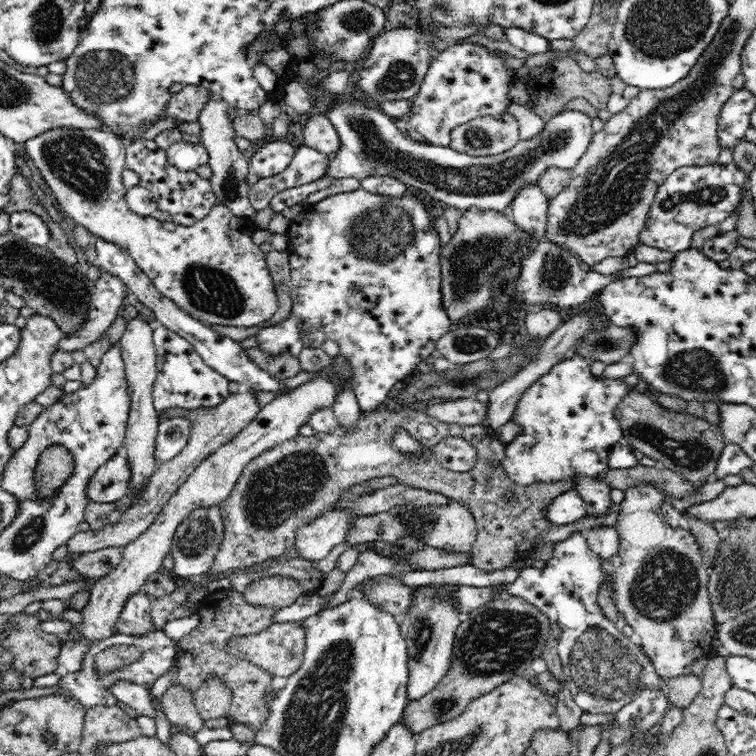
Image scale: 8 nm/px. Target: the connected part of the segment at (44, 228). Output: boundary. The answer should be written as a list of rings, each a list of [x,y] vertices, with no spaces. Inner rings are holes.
[[[18,211],[10,214],[9,230],[18,241],[24,240],[33,245],[47,247],[50,229],[46,222],[30,211]]]

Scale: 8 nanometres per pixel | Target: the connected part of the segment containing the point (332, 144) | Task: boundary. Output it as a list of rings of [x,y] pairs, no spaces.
[[[325,115],[308,118],[301,132],[304,144],[318,152],[328,155],[340,148],[339,134]]]

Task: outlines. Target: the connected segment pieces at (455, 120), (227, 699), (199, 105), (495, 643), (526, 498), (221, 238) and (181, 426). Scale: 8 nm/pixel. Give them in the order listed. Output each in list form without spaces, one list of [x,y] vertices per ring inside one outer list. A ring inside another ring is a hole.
[[[459,40],[443,52],[436,54],[418,95],[413,99],[412,110],[405,117],[409,127],[414,128],[416,132],[420,132],[425,141],[432,146],[449,146],[450,134],[456,126],[474,120],[474,118],[480,118],[480,116],[505,114],[512,102],[510,96],[508,96],[509,86],[517,78],[515,71],[508,69],[503,60],[499,58],[499,53],[480,44],[468,44],[468,42]]]
[[[208,678],[193,694],[199,715],[206,721],[226,716],[231,707],[232,693],[219,678]]]
[[[184,85],[177,94],[173,94],[167,108],[158,120],[163,118],[176,118],[183,122],[196,121],[204,106],[210,100],[211,92],[203,86]]]
[[[516,597],[492,599],[469,613],[469,619],[460,622],[460,626],[456,630],[455,652],[450,670],[444,675],[444,678],[441,678],[432,692],[425,694],[417,701],[408,701],[404,709],[402,722],[406,723],[408,729],[416,736],[431,726],[448,722],[448,720],[460,716],[466,710],[466,706],[472,702],[472,699],[482,694],[488,694],[488,691],[494,690],[497,686],[512,680],[514,677],[527,675],[530,664],[535,659],[542,658],[551,621],[530,602]]]
[[[405,406],[399,409],[384,409],[366,411],[358,418],[358,422],[352,426],[352,430],[345,430],[338,426],[332,432],[315,432],[312,436],[295,436],[292,440],[281,442],[272,446],[270,450],[265,450],[252,458],[236,481],[230,496],[221,503],[221,514],[224,522],[224,537],[220,551],[214,560],[213,566],[204,576],[196,579],[196,583],[188,584],[177,588],[175,592],[158,599],[153,598],[151,608],[151,619],[154,629],[163,630],[164,625],[172,617],[174,608],[178,608],[183,602],[189,600],[188,593],[194,589],[207,586],[208,578],[212,574],[226,572],[228,570],[240,570],[258,565],[274,558],[280,558],[295,546],[297,530],[311,524],[316,518],[327,514],[342,499],[342,492],[352,488],[352,485],[362,484],[371,478],[382,476],[396,476],[399,483],[423,488],[430,492],[439,492],[444,496],[455,501],[460,501],[468,506],[475,517],[477,525],[477,538],[474,547],[471,549],[472,560],[470,565],[480,570],[494,571],[510,567],[515,561],[521,560],[524,555],[530,554],[534,550],[535,541],[553,525],[547,520],[547,508],[550,502],[571,491],[573,488],[579,489],[579,483],[574,478],[568,477],[561,481],[538,481],[529,485],[520,485],[514,482],[508,473],[502,468],[502,456],[505,454],[504,445],[495,437],[495,429],[483,424],[466,426],[460,424],[446,424],[436,418],[428,416],[422,406]],[[403,428],[409,436],[415,438],[420,444],[425,446],[424,452],[420,454],[418,463],[411,461],[393,446],[393,436],[396,430]],[[450,436],[462,438],[477,450],[477,461],[472,470],[467,473],[454,473],[453,470],[445,469],[434,456],[433,448],[444,438]]]
[[[55,128],[24,143],[25,152],[52,189],[59,202],[59,209],[70,222],[81,224],[93,236],[126,250],[153,285],[192,318],[206,325],[222,324],[242,328],[258,326],[270,320],[278,310],[278,296],[268,271],[266,255],[254,243],[252,235],[246,232],[246,224],[242,232],[242,218],[220,204],[214,206],[208,216],[194,226],[180,226],[172,220],[161,222],[151,216],[141,217],[133,213],[125,200],[127,188],[122,181],[126,169],[125,147],[120,136],[102,129]]]
[[[174,417],[159,424],[155,444],[154,458],[159,466],[172,460],[186,446],[191,431],[187,418]]]

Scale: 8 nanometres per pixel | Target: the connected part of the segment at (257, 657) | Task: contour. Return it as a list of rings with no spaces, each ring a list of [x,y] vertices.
[[[297,622],[272,623],[266,630],[248,636],[236,636],[227,645],[227,651],[235,658],[252,662],[272,676],[290,676],[302,667],[306,649],[306,627]]]

